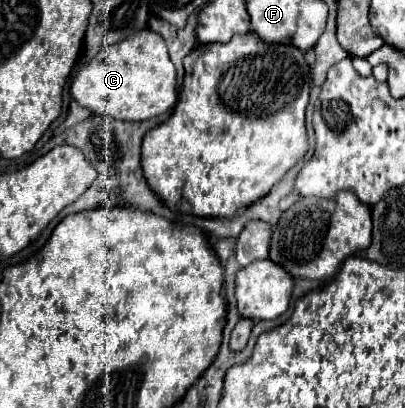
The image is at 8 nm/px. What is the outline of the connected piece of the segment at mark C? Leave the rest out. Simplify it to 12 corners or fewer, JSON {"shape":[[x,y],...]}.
{"shape":[[141,30],[75,74],[92,115],[149,120],[177,104],[163,38]]}

